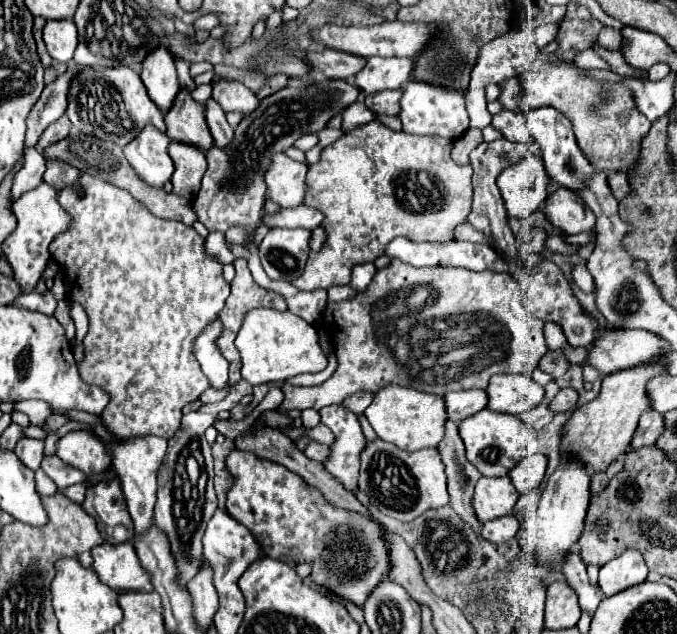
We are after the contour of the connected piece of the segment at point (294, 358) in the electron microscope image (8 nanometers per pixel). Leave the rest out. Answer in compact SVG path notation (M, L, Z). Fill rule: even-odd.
M250 310L234 344L242 356L242 378L252 386L266 382L284 382L286 378L292 378L296 374L320 372L328 366L328 360L320 350L316 330L290 310Z

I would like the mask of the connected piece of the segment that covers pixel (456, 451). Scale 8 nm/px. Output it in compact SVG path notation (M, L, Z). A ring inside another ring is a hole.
M446 420L446 434L444 440L438 446L438 452L442 456L442 462L446 466L448 476L448 494L450 494L450 506L466 524L472 526L472 530L482 536L482 522L474 514L472 498L474 498L474 486L478 478L482 476L468 460L464 452L464 442L458 438L458 424L452 420Z

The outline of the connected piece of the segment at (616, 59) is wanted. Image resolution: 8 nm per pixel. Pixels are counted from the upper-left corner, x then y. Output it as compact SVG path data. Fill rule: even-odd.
M597 41L591 44L591 48L610 65L614 73L622 76L634 76L635 78L640 78L640 76L648 78L648 70L629 66L620 51L607 50L601 47Z

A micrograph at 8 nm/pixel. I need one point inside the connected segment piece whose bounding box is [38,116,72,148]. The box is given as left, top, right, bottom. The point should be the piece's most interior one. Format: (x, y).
(60, 128)

